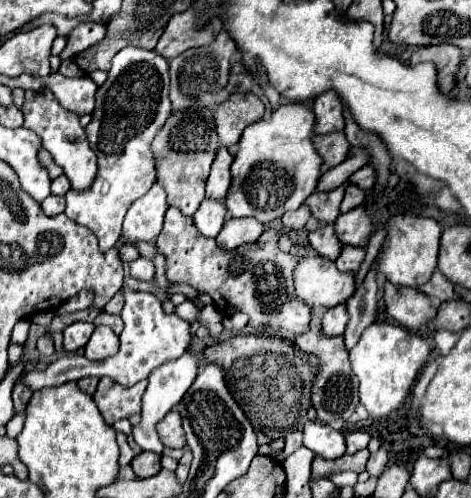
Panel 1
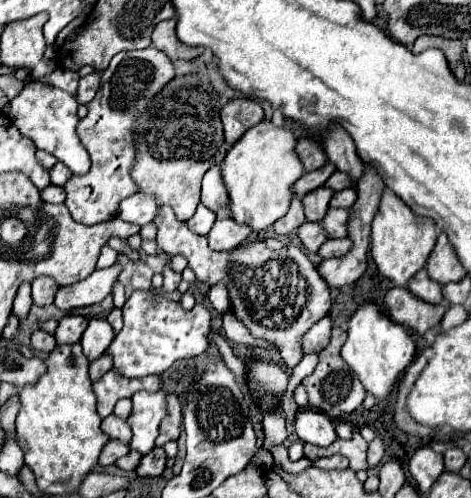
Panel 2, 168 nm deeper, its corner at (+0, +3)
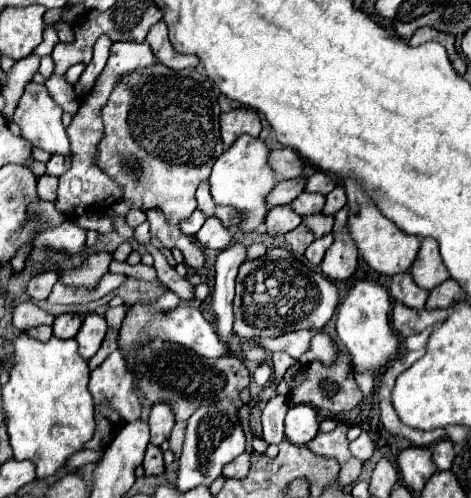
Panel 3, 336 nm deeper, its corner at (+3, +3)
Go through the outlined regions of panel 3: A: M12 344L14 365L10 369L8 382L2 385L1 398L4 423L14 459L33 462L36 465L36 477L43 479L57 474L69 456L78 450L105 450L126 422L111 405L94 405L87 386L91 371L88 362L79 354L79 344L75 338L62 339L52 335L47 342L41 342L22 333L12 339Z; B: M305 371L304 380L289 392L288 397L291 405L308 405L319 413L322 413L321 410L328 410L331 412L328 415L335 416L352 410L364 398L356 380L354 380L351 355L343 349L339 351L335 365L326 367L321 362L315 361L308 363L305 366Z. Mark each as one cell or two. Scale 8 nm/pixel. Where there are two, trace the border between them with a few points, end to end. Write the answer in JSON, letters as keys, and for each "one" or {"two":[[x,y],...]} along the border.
{"A":{"two":[[95,405],[93,407],[94,430],[91,438],[83,446],[84,448]]},"B":"one"}

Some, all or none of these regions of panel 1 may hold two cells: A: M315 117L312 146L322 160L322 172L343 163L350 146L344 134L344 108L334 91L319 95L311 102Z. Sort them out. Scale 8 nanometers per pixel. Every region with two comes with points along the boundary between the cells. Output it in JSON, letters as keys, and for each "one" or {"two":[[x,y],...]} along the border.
{"A":{"two":[[343,132],[333,131],[324,134],[314,134]]}}

